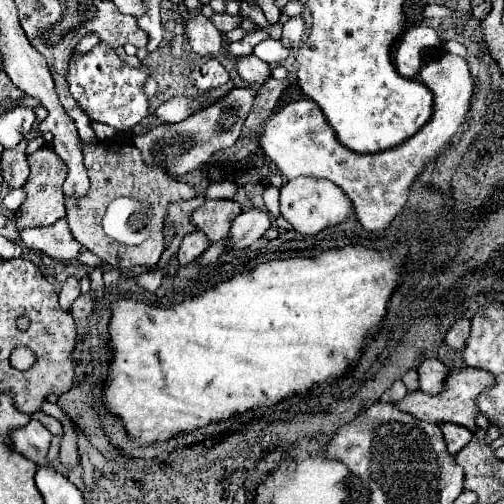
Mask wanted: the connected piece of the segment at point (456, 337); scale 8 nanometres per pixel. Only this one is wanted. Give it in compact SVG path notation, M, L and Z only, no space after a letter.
M460 318L456 320L450 328L448 328L448 334L446 334L446 344L452 348L452 350L462 350L466 340L468 340L468 334L470 334L470 320L468 318Z

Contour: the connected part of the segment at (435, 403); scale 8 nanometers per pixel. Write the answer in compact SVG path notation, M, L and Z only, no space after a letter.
M456 368L448 372L448 378L442 382L442 392L438 392L438 396L430 396L422 390L414 390L408 392L400 402L396 402L396 406L412 416L416 416L418 420L426 420L426 422L454 422L460 426L466 426L468 430L476 430L474 418L478 414L476 408L476 396L486 390L490 384L494 382L492 374L478 370L478 368Z

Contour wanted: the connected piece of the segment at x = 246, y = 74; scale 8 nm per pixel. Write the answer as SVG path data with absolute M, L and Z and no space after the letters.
M248 54L248 56L242 56L238 60L238 74L246 82L252 84L252 80L256 80L262 86L270 78L270 68L268 68L266 62L262 62L260 58L256 58L254 54Z

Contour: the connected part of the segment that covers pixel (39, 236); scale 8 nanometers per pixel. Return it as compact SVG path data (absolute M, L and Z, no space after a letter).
M58 220L56 224L44 228L26 228L20 232L20 238L30 250L44 252L60 262L76 260L80 252L86 252L86 248L74 240L66 220Z

